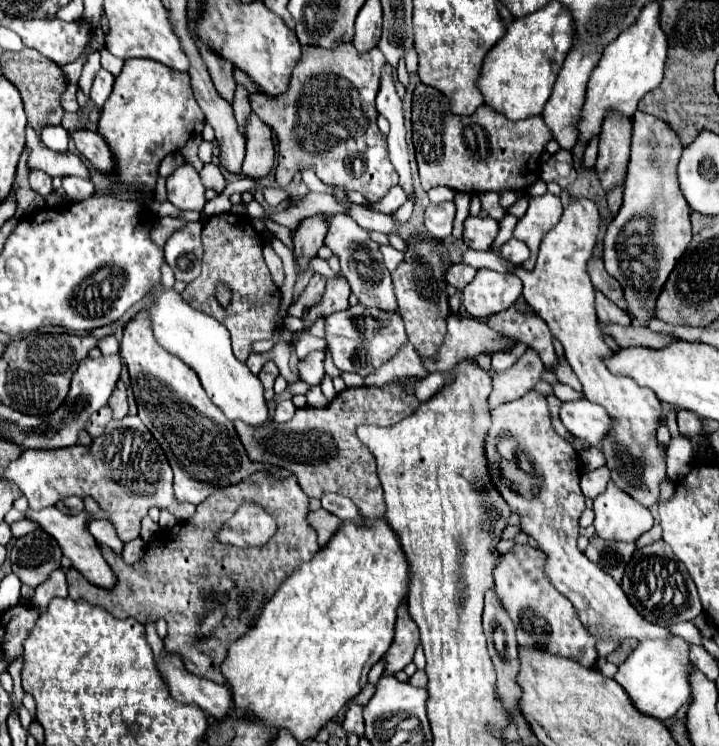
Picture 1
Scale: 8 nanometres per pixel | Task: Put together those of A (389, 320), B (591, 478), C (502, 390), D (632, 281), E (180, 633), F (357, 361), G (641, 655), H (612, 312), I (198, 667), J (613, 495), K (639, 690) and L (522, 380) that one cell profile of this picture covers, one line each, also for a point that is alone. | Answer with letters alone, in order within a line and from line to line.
A F
B
C L
D
E I
G K
H
J

